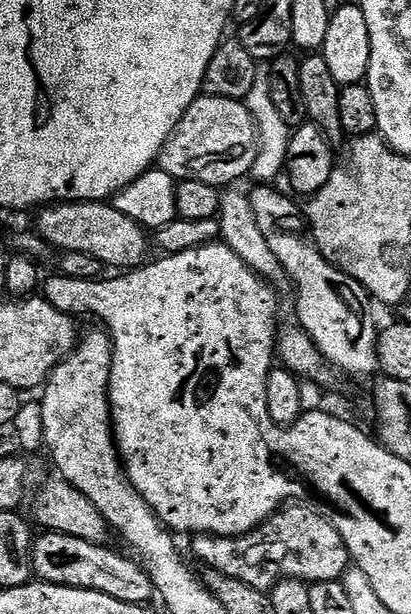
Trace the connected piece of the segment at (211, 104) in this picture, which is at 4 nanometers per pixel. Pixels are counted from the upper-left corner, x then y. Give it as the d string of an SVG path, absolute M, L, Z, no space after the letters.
M201 94L198 100L184 113L184 117L176 125L176 129L170 134L170 139L162 147L156 164L157 170L168 173L175 181L187 179L188 181L200 181L210 187L219 189L229 188L232 183L244 175L249 176L255 159L258 157L259 136L256 122L246 106L239 99L229 99L223 95Z

